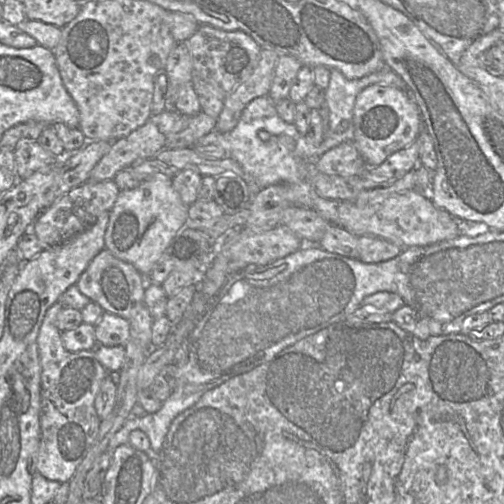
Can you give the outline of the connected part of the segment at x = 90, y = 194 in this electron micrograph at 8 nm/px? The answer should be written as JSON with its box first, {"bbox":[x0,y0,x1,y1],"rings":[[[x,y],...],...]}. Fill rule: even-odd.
{"bbox":[30,180,120,248],"rings":[[[88,180],[45,209],[34,221],[30,230],[37,236],[44,248],[63,244],[92,226],[102,213],[110,211],[120,191],[113,180],[100,182]]]}

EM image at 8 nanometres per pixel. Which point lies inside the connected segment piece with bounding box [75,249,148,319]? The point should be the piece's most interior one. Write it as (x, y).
(117, 286)

